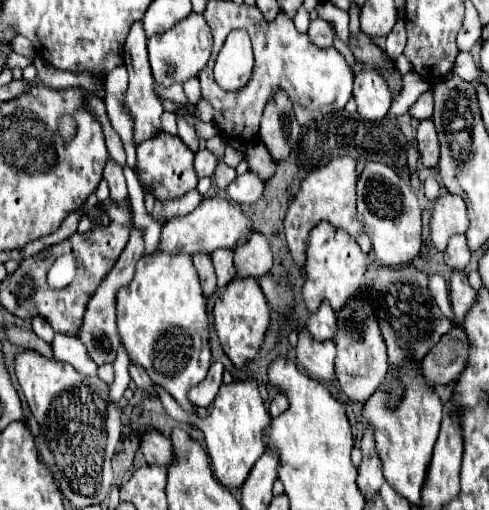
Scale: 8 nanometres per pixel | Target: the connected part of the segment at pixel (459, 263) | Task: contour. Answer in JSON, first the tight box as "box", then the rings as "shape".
{"box":[445,235,471,269],"shape":[[[457,235],[449,239],[449,245],[445,249],[445,263],[451,269],[463,269],[471,259],[471,251],[467,247],[467,237],[465,235]]]}

